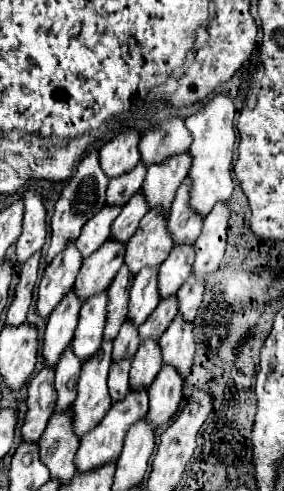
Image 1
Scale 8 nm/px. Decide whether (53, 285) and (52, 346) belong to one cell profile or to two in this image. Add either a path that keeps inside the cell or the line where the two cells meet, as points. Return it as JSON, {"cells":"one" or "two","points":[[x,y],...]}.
{"cells":"two","points":[[47,319],[49,316],[51,316],[51,312],[55,311],[55,308],[59,305],[59,302],[63,300],[63,298],[73,289]]}

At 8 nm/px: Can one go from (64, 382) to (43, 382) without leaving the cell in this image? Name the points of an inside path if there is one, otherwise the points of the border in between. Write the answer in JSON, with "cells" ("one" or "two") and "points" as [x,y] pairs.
{"cells":"two","points":[[52,415],[52,411],[54,410],[55,402],[57,399],[54,385],[54,370]]}

